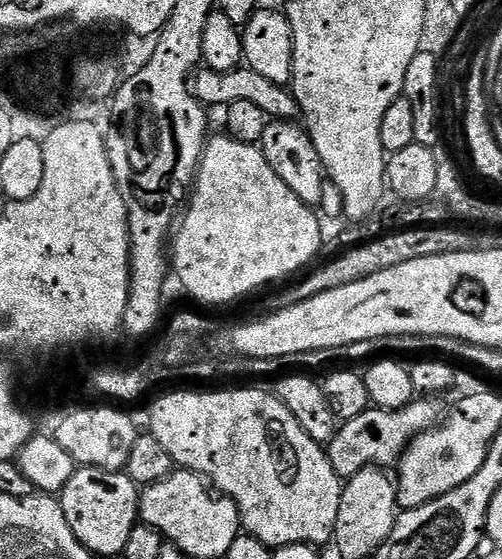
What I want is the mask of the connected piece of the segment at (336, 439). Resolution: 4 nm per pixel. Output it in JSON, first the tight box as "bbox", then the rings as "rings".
{"bbox":[326,396,441,480],"rings":[[[419,396],[409,405],[396,410],[368,408],[357,416],[346,419],[326,443],[329,464],[333,464],[333,468],[344,480],[351,478],[366,466],[394,467],[402,456],[403,450],[415,439],[415,435],[439,421],[441,409],[439,410],[435,402],[438,401],[434,397]]]}

